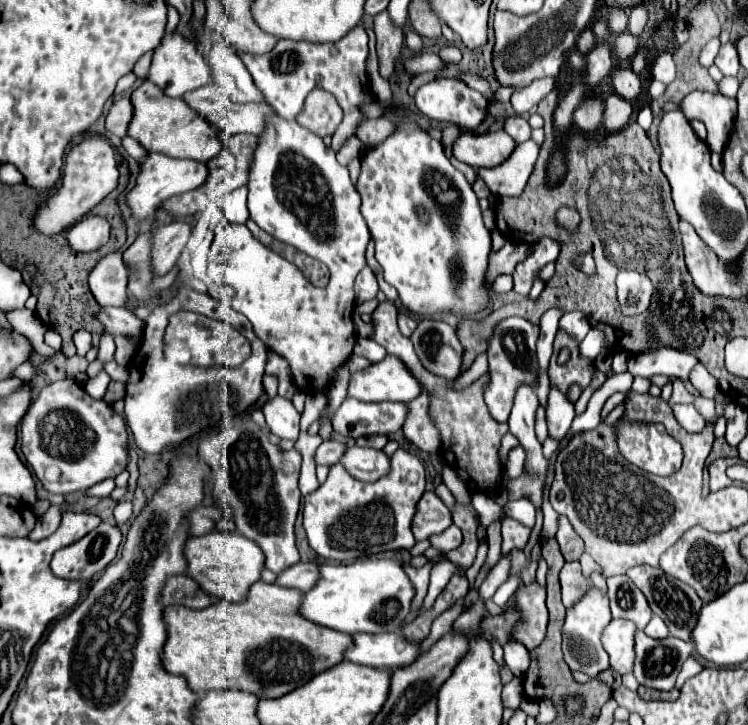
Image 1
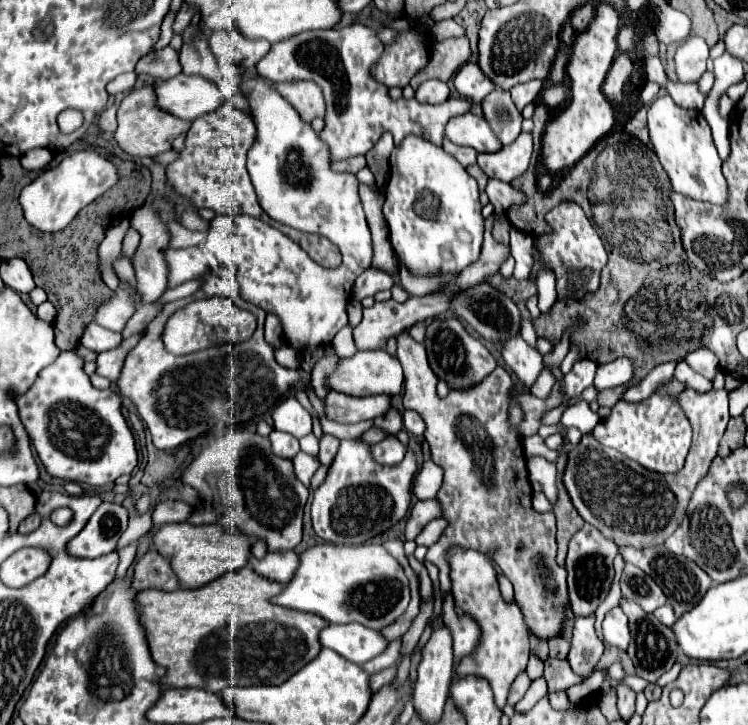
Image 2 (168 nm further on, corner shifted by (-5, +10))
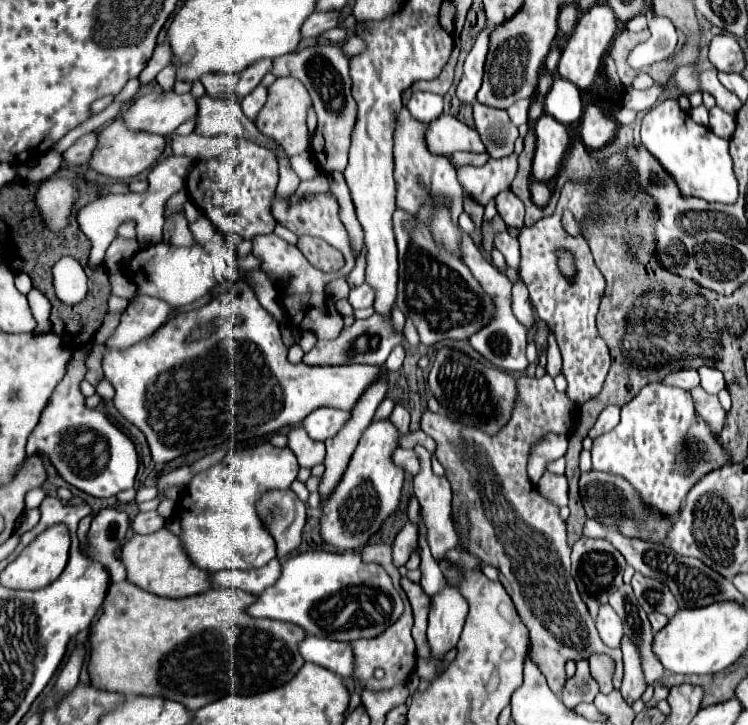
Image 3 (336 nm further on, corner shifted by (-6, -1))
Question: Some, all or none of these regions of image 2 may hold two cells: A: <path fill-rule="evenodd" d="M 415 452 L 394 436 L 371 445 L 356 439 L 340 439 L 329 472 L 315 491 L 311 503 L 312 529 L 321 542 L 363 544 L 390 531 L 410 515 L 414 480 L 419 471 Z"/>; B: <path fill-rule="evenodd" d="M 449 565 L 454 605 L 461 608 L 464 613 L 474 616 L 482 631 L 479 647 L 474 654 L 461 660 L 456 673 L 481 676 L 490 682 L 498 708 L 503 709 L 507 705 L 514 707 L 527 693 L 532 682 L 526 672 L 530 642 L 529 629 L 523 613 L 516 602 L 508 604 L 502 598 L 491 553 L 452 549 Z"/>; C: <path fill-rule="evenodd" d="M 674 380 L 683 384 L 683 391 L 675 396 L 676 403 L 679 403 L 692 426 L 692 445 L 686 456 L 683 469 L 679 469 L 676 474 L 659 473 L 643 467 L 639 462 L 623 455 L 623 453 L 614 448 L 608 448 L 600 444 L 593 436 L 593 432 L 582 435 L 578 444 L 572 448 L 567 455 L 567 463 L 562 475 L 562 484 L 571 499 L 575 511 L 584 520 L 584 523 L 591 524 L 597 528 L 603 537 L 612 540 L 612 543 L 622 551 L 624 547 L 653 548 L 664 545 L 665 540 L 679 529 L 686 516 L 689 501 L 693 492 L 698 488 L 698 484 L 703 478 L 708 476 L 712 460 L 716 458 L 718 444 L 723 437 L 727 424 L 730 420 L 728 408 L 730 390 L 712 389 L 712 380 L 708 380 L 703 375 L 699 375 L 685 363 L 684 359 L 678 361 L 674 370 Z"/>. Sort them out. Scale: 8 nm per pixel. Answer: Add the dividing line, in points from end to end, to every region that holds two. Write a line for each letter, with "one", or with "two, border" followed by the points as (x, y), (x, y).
A: two, border (370, 445), (370, 456), (381, 465), (397, 463), (402, 459), (407, 448)
B: two, border (525, 671), (521, 671), (510, 684), (506, 699), (507, 704)
C: two, border (684, 388), (690, 387), (703, 393), (711, 388)

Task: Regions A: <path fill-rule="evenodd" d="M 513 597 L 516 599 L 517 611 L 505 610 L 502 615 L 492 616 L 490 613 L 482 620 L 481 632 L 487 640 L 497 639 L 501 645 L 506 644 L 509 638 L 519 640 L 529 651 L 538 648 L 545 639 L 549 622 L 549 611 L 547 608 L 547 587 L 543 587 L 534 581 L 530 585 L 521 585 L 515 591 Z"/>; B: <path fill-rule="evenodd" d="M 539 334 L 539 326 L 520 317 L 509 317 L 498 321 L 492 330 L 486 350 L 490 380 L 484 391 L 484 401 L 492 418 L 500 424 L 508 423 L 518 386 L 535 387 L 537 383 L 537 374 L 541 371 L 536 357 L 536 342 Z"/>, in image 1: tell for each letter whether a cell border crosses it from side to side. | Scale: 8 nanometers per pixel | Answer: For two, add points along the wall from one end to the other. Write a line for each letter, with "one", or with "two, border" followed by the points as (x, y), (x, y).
A: one
B: one

